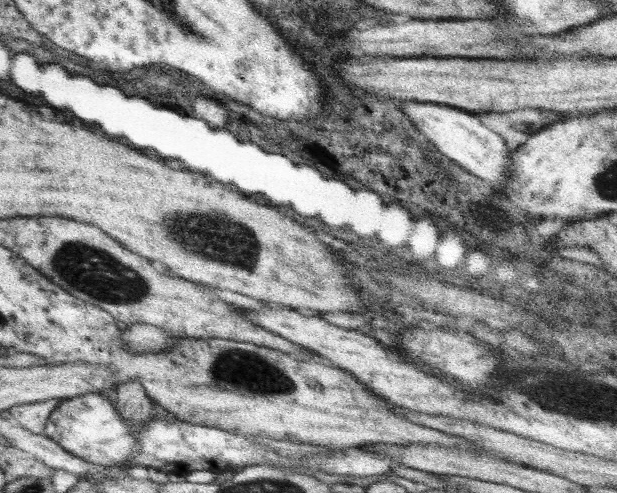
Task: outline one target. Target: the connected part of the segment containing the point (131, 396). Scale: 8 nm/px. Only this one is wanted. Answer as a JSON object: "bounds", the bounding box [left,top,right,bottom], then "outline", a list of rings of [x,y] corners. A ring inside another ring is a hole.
{"bounds":[113,379,153,431],"outline":[[[139,379],[119,382],[113,390],[113,396],[116,399],[116,408],[127,421],[128,428],[133,431],[142,429],[143,425],[149,421],[153,404],[143,385],[139,383]]]}

